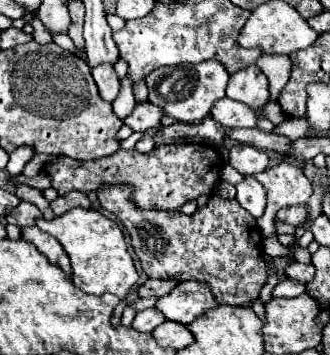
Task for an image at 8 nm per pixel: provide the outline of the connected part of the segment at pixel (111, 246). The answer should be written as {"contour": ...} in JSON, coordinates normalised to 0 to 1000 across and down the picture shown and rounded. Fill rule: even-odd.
{"contour":[[[227,583],[221,594],[203,594],[197,606],[167,611],[155,623],[136,623],[130,611],[118,611],[112,639],[124,651],[142,651],[148,662],[161,662],[203,707],[203,718],[215,730],[227,808],[239,808],[258,825],[282,825],[282,831],[342,825],[361,837],[364,856],[348,868],[336,904],[345,918],[361,915],[373,873],[385,859],[376,842],[421,792],[421,775],[409,763],[397,718],[385,713],[379,668],[373,668],[373,651],[361,645],[361,634],[342,617],[324,617],[300,594]]]}

